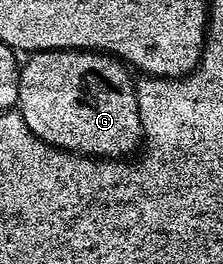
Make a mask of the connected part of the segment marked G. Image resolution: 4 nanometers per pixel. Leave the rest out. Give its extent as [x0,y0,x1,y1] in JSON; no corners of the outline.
[20,51,141,158]

